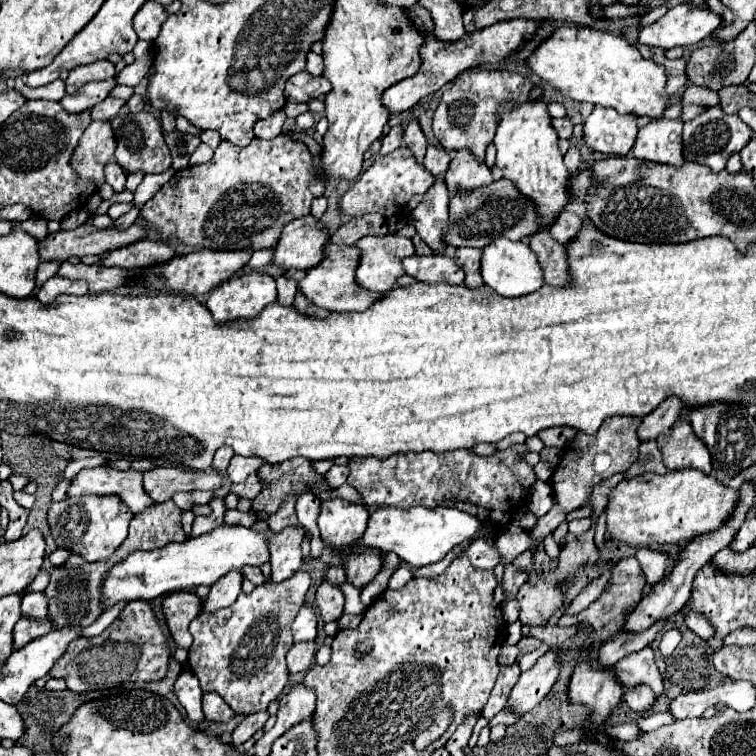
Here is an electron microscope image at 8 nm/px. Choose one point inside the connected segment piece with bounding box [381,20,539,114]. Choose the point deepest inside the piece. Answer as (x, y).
(441, 61)

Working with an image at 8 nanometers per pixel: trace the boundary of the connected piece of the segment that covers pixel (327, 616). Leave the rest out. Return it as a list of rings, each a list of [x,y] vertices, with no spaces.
[[[321,582],[321,586],[317,588],[315,594],[315,606],[319,608],[321,620],[323,622],[331,622],[331,620],[339,620],[341,612],[343,612],[343,592],[337,586],[331,586],[329,582]]]

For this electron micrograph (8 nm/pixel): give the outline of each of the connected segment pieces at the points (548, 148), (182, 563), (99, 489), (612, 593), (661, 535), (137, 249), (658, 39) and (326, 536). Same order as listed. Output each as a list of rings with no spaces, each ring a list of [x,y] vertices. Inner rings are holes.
[[[527,100],[523,104],[507,102],[497,108],[495,116],[497,116],[497,134],[493,140],[497,148],[495,164],[501,168],[503,178],[513,180],[515,186],[537,204],[541,226],[549,226],[567,204],[565,186],[569,172],[563,164],[563,154],[557,148],[559,136],[551,126],[547,102],[543,100]]]
[[[221,524],[219,528],[185,542],[169,542],[167,546],[155,550],[133,550],[103,576],[101,606],[105,612],[119,602],[153,600],[157,596],[177,590],[189,590],[199,584],[211,586],[231,570],[239,570],[245,564],[261,566],[267,560],[269,550],[263,534],[255,534],[241,524]]]
[[[91,468],[91,470],[81,470],[75,478],[73,484],[69,488],[69,496],[85,496],[85,494],[95,494],[95,496],[119,496],[133,514],[141,514],[141,510],[151,508],[155,502],[151,502],[149,494],[143,488],[143,480],[141,480],[141,472],[135,470],[111,470],[111,468]]]
[[[623,558],[615,566],[611,582],[607,584],[605,592],[587,610],[583,610],[581,614],[577,614],[577,616],[561,616],[559,626],[575,626],[577,622],[587,622],[599,634],[599,638],[605,640],[605,638],[609,638],[611,634],[615,634],[617,630],[623,628],[623,622],[627,620],[629,610],[635,608],[639,604],[639,600],[641,600],[645,584],[647,584],[647,580],[645,580],[645,574],[643,574],[637,558]]]
[[[679,470],[667,472],[663,476],[645,472],[641,476],[621,480],[609,494],[609,502],[605,506],[605,524],[607,534],[615,544],[627,544],[633,548],[645,548],[649,544],[677,544],[679,540],[691,540],[703,532],[717,530],[731,514],[735,506],[737,492],[719,484],[713,476],[705,476],[699,470]]]
[[[139,240],[129,246],[121,246],[115,250],[109,250],[101,256],[101,264],[105,266],[119,266],[119,268],[139,268],[149,266],[153,262],[165,262],[175,256],[175,250],[165,242],[153,242],[153,240]]]
[[[679,4],[667,10],[663,18],[639,30],[639,44],[649,44],[657,48],[675,48],[697,44],[707,38],[721,18],[709,8],[693,8],[689,4]]]
[[[341,498],[325,500],[317,520],[321,540],[331,548],[349,548],[363,536],[367,520],[369,512],[365,506],[357,506]]]

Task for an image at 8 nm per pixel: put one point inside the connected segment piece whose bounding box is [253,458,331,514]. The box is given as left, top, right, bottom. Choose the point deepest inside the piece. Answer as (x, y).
(296, 476)

